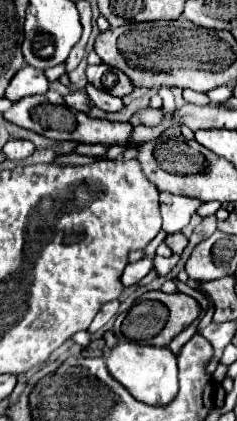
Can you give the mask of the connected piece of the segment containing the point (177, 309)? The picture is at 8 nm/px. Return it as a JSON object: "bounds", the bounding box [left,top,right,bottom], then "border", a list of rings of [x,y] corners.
{"bounds":[143,291,201,347],"border":[[[147,291],[143,295],[143,299],[159,299],[171,311],[165,329],[157,337],[153,337],[149,341],[149,345],[159,345],[159,347],[169,345],[169,341],[173,337],[177,337],[177,333],[187,329],[201,315],[201,305],[193,297],[189,297],[185,293],[171,293],[171,295],[167,295],[163,291]]]}

